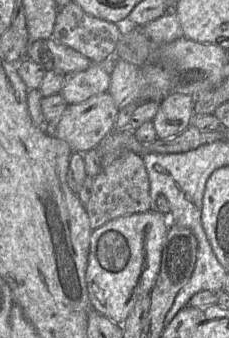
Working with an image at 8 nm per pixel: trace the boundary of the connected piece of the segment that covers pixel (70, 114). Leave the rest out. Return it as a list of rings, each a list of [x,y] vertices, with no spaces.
[[[109,92],[94,95],[76,104],[68,105],[55,124],[51,124],[51,134],[66,141],[73,152],[84,153],[95,149],[115,128],[118,107]]]

